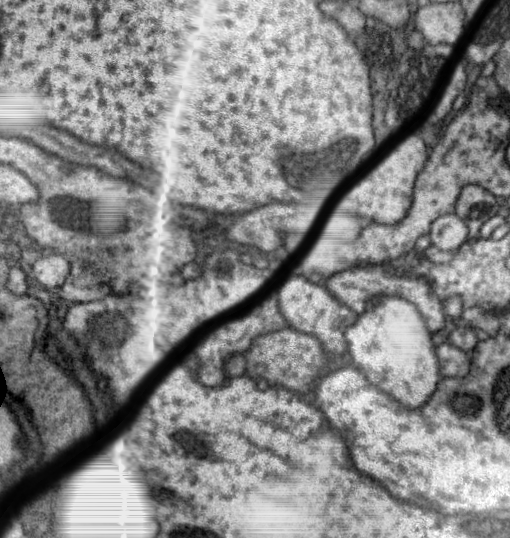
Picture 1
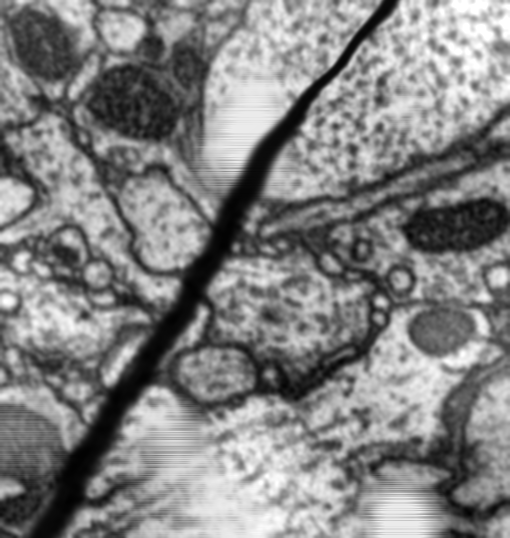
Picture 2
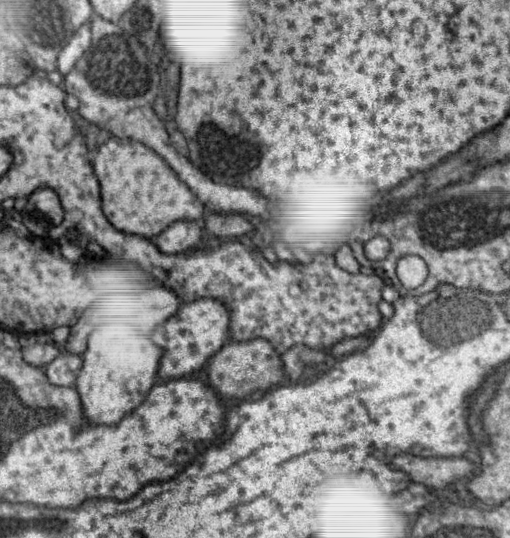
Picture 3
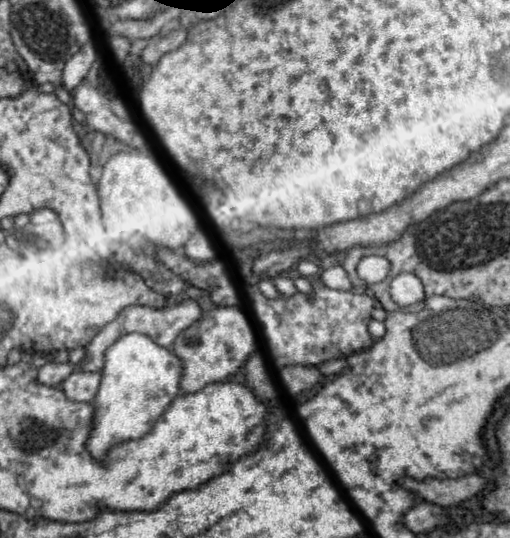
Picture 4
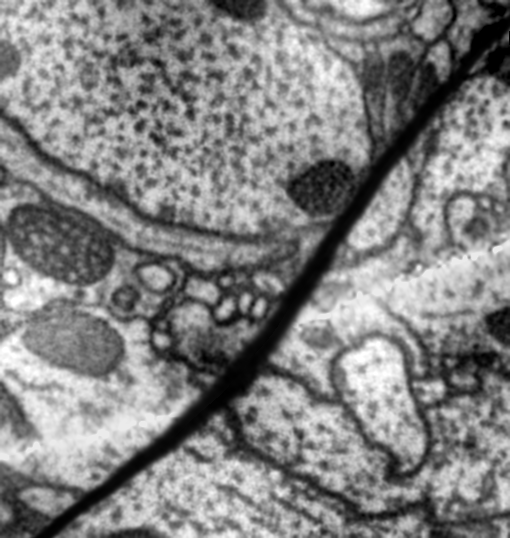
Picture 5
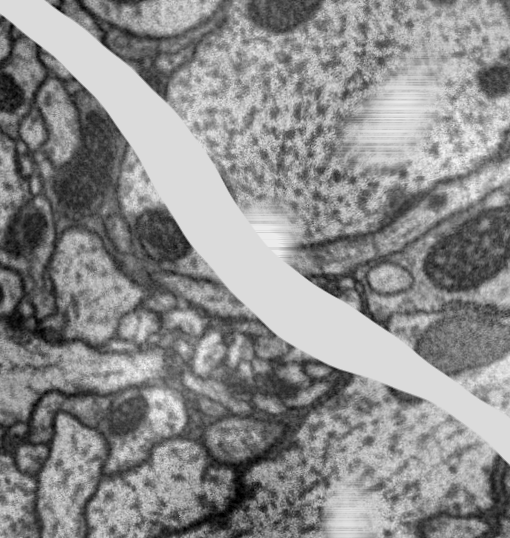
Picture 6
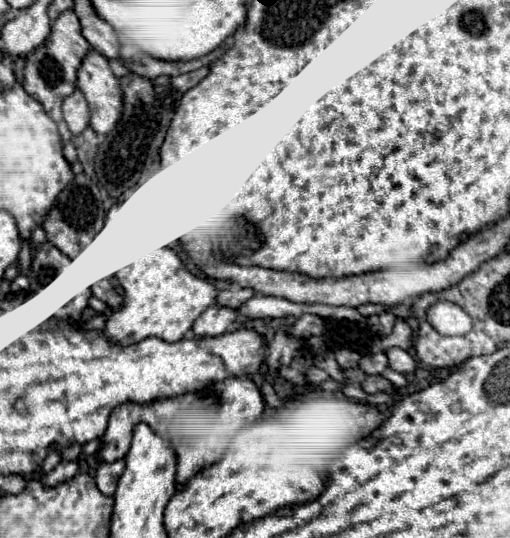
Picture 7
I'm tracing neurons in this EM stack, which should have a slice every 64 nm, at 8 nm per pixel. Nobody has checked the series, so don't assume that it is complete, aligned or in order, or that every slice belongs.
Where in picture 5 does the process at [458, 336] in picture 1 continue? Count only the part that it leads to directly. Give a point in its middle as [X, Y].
[460, 379]

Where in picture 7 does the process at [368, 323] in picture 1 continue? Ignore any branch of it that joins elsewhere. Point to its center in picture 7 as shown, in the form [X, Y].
[148, 483]

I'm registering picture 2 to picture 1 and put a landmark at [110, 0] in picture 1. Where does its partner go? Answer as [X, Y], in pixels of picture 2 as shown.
[414, 6]

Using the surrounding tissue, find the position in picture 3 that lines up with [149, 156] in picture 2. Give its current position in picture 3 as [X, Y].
[129, 120]

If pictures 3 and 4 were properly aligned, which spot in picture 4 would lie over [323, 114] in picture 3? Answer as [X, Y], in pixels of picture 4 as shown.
[296, 144]

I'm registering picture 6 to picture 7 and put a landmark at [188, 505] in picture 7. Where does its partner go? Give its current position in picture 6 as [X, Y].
[111, 504]

